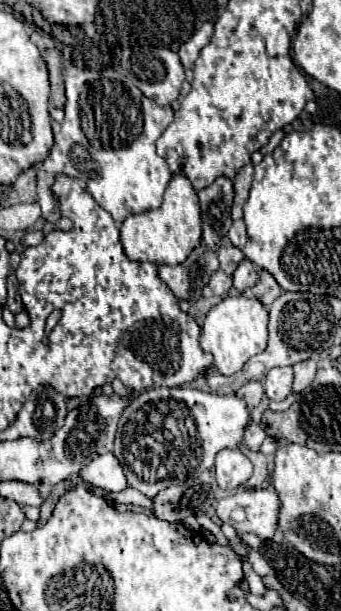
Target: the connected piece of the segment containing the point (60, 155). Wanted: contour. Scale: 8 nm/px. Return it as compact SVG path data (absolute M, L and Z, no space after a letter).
M69 65L63 69L63 79L67 89L63 127L61 133L55 135L55 143L37 173L41 217L51 223L61 217L56 197L49 189L57 173L85 179L89 193L111 213L115 225L121 225L129 215L157 209L171 181L171 169L167 161L157 155L156 141L173 121L173 111L145 97L115 69L91 71Z

